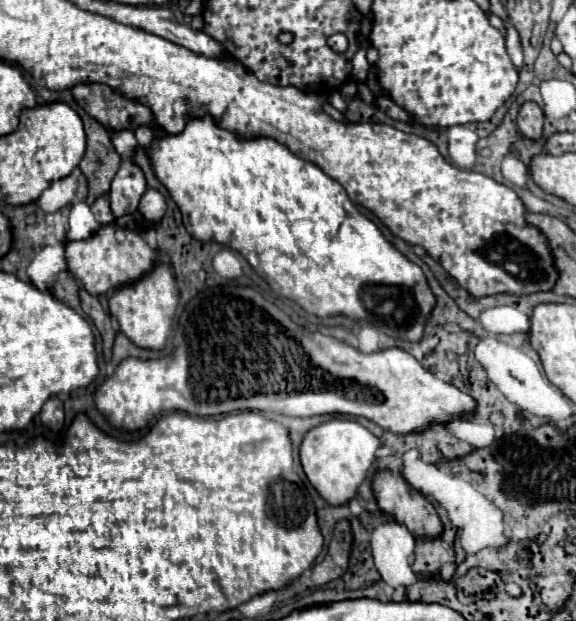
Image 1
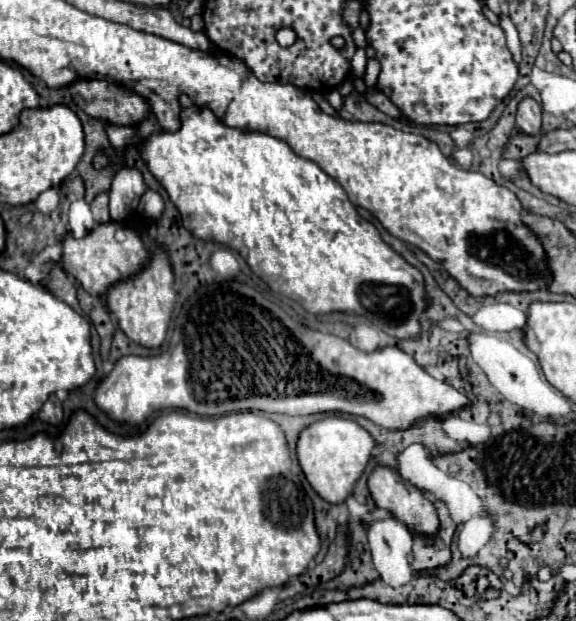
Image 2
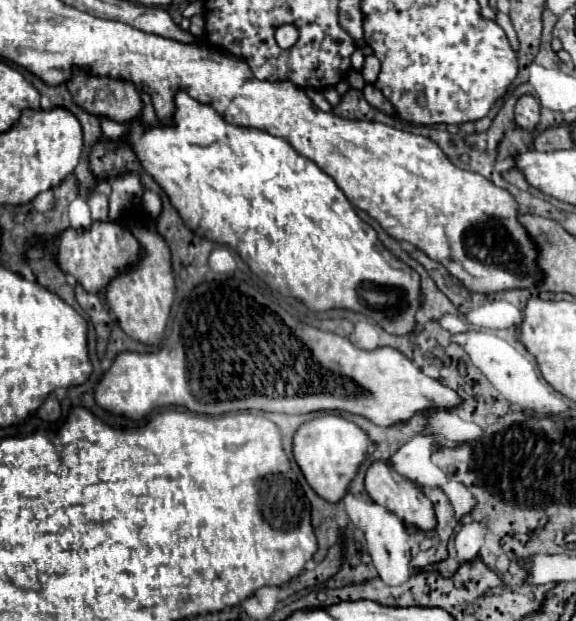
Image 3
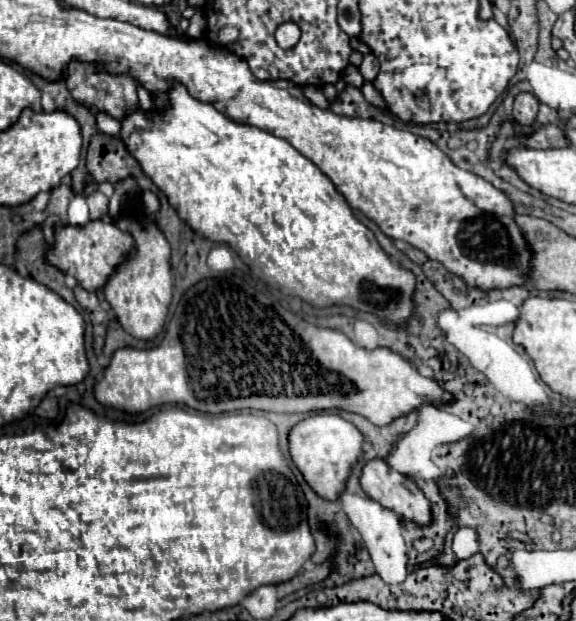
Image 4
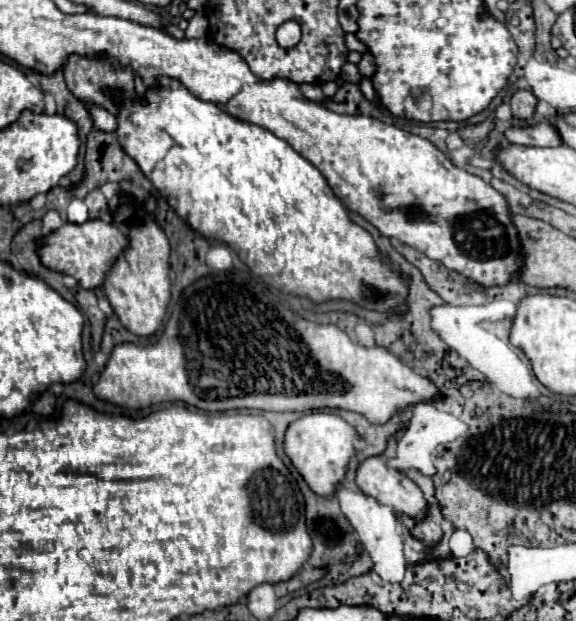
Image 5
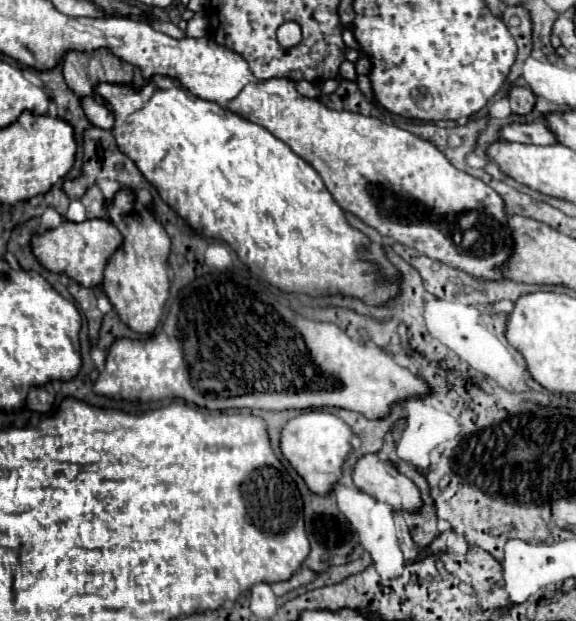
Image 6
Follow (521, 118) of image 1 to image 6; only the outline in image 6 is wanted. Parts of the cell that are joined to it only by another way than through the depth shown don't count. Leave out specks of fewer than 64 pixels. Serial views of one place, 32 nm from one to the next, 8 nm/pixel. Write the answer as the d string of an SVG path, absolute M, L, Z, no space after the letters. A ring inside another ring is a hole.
M512 88L512 92L510 92L510 106L512 106L514 114L518 114L518 116L530 114L532 108L534 108L534 102L536 102L536 96L534 96L532 90Z

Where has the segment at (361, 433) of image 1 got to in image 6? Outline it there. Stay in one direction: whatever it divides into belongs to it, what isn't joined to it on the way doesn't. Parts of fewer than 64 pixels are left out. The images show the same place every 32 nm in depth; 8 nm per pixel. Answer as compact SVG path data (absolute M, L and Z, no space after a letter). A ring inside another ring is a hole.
M308 410L308 412L292 418L284 426L280 446L282 446L282 454L286 456L286 460L304 478L306 486L314 494L324 496L324 494L332 492L332 486L342 476L342 466L344 466L348 454L352 452L352 442L350 442L352 436L354 436L352 428L338 416L334 416L330 412L322 412L322 410Z

